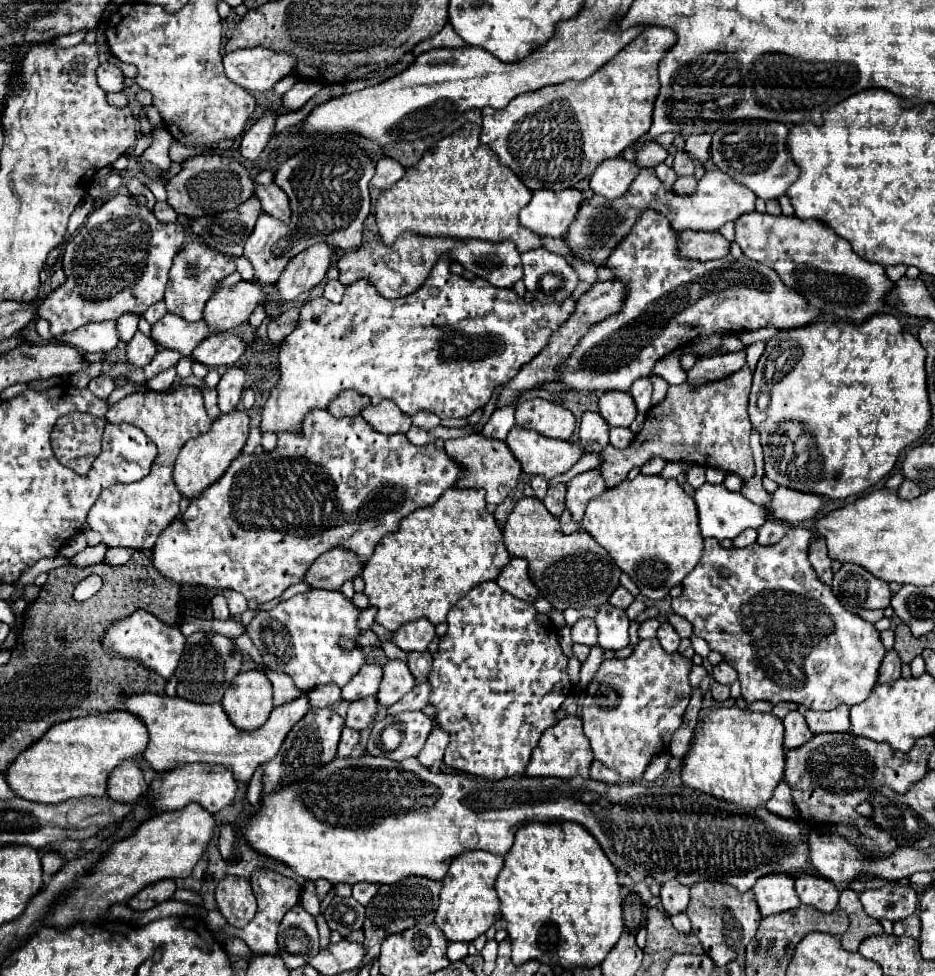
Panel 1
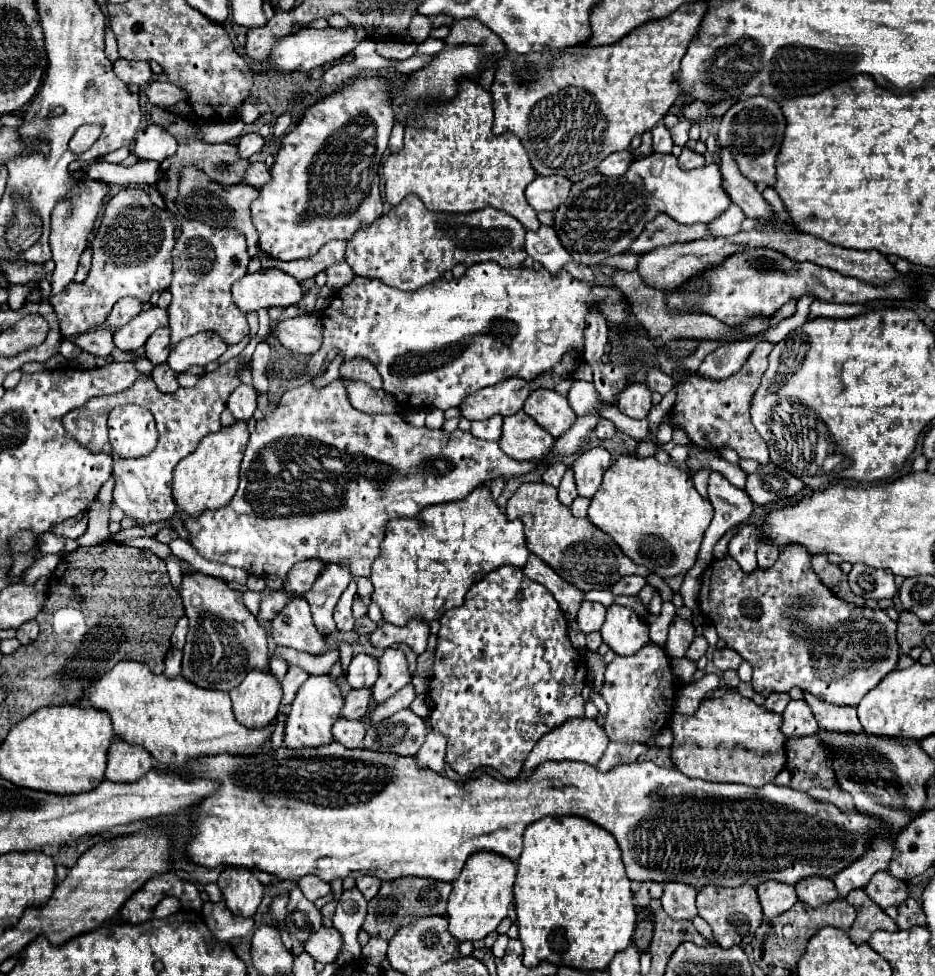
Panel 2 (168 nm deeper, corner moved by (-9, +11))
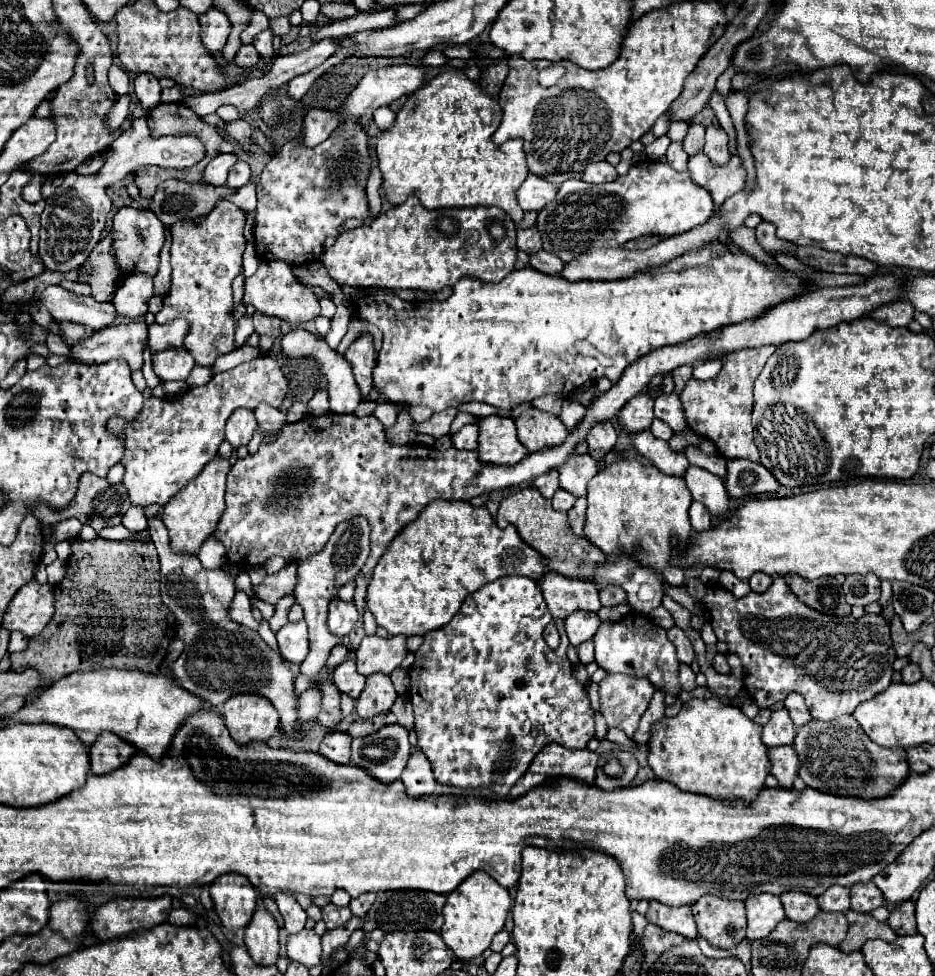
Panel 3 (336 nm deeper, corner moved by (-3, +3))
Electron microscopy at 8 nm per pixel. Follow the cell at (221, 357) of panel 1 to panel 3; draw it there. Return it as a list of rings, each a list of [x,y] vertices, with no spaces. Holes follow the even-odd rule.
[[[167,348],[159,354],[151,356],[153,372],[159,380],[187,380],[191,368],[195,366],[195,360],[191,354],[187,354],[185,348]]]

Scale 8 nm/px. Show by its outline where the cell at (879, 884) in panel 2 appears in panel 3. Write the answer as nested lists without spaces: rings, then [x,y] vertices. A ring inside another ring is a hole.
[[[873,882],[851,886],[851,910],[871,912],[883,904],[883,896],[879,894],[879,888]]]

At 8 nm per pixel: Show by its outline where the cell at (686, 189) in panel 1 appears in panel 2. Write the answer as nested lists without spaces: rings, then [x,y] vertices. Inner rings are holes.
[[[683,150],[681,156],[679,156],[679,166],[683,170],[693,170],[693,168],[701,168],[705,166],[705,158],[697,152],[691,152],[691,150]]]

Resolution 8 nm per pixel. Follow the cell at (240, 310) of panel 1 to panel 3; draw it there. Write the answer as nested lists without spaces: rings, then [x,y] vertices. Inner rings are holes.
[[[261,262],[257,272],[245,280],[245,304],[255,306],[255,310],[281,318],[285,322],[309,322],[319,316],[319,298],[309,286],[303,286],[291,272],[287,262]]]

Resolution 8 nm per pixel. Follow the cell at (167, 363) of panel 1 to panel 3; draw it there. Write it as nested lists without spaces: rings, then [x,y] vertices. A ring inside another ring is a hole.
[[[221,200],[215,206],[215,210],[207,218],[203,218],[203,226],[199,226],[199,230],[183,230],[181,222],[171,228],[171,232],[175,234],[173,242],[171,242],[173,278],[171,278],[169,292],[163,298],[163,308],[155,316],[155,322],[163,324],[163,322],[171,322],[173,318],[187,318],[191,328],[187,332],[185,348],[193,356],[199,356],[201,366],[213,366],[213,362],[219,356],[229,354],[231,350],[235,350],[235,344],[233,344],[235,320],[231,318],[231,312],[233,312],[231,282],[243,268],[243,262],[241,262],[241,256],[243,256],[243,250],[245,250],[243,226],[245,226],[245,212],[241,208],[237,208],[235,204],[231,204],[229,200]]]

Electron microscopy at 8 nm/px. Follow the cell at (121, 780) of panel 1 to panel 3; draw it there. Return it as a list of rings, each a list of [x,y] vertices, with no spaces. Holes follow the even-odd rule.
[[[103,732],[95,740],[95,744],[89,748],[89,760],[91,760],[91,772],[93,774],[107,774],[111,770],[117,770],[129,762],[129,758],[135,754],[135,746],[129,742],[123,742],[117,734]]]

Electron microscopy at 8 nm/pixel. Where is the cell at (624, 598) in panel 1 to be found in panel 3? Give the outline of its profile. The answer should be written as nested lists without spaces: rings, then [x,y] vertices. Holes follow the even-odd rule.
[[[607,586],[605,590],[599,592],[599,598],[601,598],[603,606],[619,606],[619,604],[627,602],[627,596],[617,586]]]

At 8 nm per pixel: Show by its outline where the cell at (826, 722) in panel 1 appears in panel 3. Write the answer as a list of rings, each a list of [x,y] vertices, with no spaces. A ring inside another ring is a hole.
[[[789,694],[783,704],[789,710],[789,716],[791,716],[791,720],[793,720],[793,724],[797,728],[811,720],[811,714],[809,714],[809,710],[807,710],[807,706],[805,706],[805,702],[803,702],[803,698],[799,694]]]

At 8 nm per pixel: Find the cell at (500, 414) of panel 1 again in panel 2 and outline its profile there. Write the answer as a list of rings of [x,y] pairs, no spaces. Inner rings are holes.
[[[495,414],[487,420],[479,420],[471,424],[471,434],[481,438],[481,440],[489,440],[489,442],[497,442],[501,438],[501,426],[503,426],[503,416]]]

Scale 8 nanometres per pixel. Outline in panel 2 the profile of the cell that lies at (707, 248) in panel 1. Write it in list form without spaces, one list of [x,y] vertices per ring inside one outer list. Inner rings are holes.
[[[659,214],[645,230],[639,234],[639,238],[629,246],[631,254],[645,254],[645,250],[653,250],[659,246],[671,246],[677,242],[693,242],[699,238],[709,238],[709,226],[707,224],[693,224],[685,226],[679,222],[673,222],[673,218]]]

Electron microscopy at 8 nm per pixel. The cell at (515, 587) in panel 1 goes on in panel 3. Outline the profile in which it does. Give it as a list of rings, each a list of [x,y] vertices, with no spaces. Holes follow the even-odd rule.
[[[551,572],[543,582],[539,582],[545,602],[553,614],[553,618],[565,620],[567,614],[575,610],[587,610],[597,612],[601,608],[599,592],[593,584],[583,580],[573,580],[563,574]]]

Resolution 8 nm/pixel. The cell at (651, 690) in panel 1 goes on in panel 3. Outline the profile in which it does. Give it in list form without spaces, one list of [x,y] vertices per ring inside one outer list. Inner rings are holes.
[[[607,674],[599,682],[601,714],[611,728],[621,728],[629,738],[647,710],[655,688],[645,678]]]

